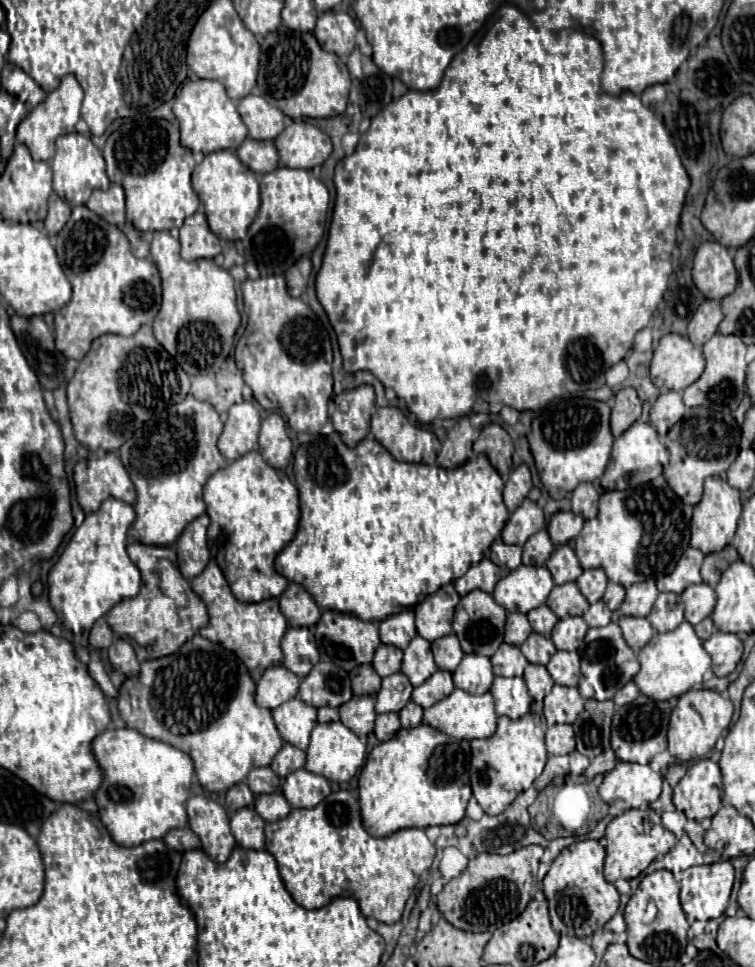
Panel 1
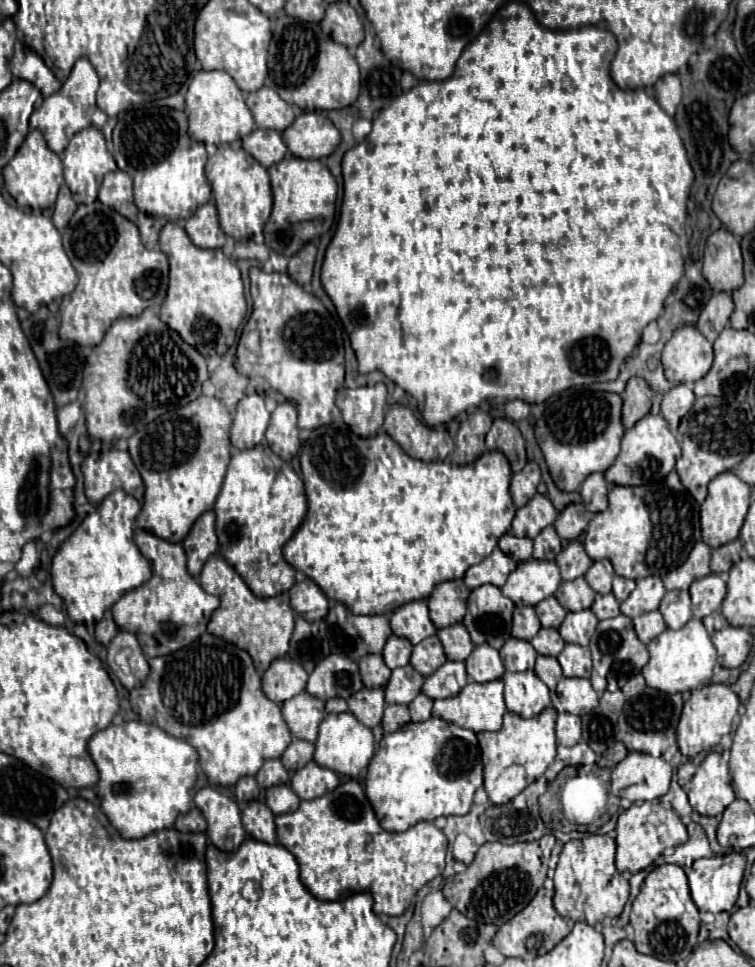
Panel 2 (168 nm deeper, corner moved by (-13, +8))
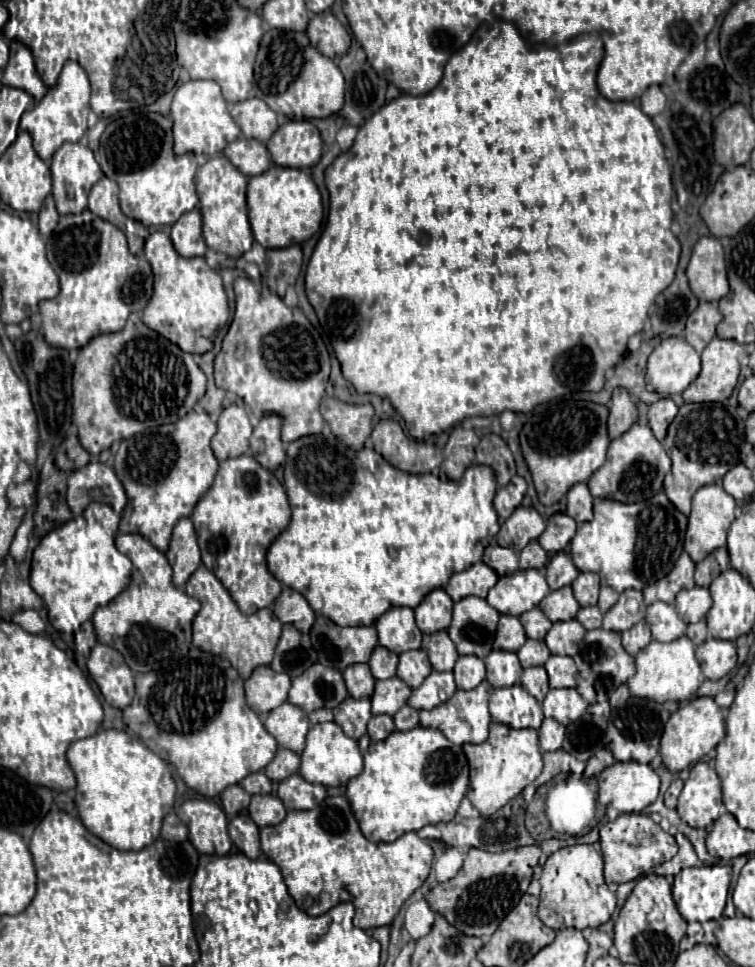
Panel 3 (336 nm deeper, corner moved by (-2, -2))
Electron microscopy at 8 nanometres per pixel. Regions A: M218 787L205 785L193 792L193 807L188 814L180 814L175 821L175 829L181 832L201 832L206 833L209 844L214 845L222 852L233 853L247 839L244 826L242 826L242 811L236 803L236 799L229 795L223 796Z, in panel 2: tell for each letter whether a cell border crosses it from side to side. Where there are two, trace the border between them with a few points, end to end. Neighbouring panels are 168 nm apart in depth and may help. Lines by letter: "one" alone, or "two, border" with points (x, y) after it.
A: two, border (193, 806), (204, 817), (206, 832)

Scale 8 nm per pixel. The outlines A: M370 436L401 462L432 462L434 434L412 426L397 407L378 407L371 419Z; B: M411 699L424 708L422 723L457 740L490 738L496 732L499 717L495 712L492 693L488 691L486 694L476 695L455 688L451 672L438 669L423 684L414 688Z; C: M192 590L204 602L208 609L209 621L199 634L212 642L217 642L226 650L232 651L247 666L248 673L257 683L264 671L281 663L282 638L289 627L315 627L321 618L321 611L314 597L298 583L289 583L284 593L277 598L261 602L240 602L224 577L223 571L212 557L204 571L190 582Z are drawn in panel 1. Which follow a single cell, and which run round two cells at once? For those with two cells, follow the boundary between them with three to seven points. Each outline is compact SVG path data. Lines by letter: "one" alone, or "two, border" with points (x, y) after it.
A: one
B: two, border (455, 688), (445, 697), (424, 709)
C: two, border (279, 599), (279, 612), (289, 626)

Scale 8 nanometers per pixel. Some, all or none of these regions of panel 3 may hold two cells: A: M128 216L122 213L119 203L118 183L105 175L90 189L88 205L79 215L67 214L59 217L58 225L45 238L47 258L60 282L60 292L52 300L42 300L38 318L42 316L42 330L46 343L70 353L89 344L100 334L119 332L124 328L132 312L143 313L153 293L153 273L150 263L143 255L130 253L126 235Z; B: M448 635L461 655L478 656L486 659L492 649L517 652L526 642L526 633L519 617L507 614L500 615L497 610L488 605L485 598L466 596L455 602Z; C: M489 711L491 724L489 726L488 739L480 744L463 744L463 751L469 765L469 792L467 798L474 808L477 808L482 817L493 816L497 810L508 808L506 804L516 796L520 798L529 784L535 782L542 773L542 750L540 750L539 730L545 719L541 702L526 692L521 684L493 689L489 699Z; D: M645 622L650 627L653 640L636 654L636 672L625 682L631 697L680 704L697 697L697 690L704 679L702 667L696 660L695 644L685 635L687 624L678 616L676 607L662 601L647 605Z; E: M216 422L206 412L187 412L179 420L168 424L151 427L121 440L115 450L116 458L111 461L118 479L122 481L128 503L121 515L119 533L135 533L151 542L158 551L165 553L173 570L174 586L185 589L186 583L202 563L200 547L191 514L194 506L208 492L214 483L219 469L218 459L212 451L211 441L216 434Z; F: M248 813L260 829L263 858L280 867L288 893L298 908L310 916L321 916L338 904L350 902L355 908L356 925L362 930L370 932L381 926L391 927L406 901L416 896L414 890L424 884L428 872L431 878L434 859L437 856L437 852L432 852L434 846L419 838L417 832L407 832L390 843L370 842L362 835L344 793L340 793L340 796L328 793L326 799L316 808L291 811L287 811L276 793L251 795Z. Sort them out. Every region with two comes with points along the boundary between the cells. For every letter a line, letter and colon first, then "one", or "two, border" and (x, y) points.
A: two, border (87, 209), (100, 218), (113, 223), (122, 231)
B: two, border (500, 615), (495, 629), (493, 648)
C: two, border (491, 722), (505, 723), (509, 727), (514, 728), (533, 727), (536, 729)
D: two, border (684, 635), (680, 635), (670, 641), (653, 640)
E: two, border (190, 517), (182, 517), (173, 526), (165, 553)
F: two, border (287, 811), (277, 824), (265, 825), (260, 829)

